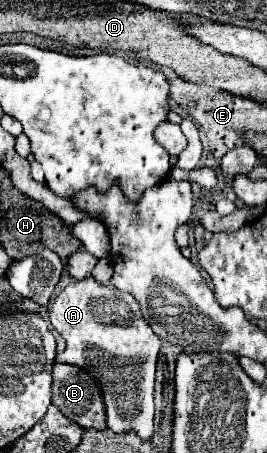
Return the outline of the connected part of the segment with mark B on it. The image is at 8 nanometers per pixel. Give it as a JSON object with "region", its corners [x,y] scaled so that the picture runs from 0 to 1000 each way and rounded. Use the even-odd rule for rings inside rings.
{"region":[[[206,804],[199,812],[199,892],[311,949],[401,945],[386,874],[371,848],[303,812]]]}

